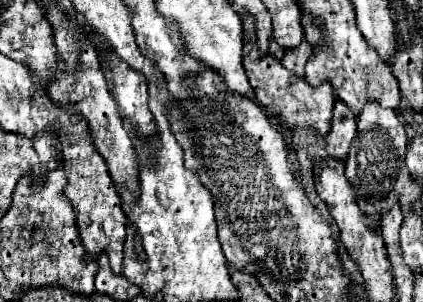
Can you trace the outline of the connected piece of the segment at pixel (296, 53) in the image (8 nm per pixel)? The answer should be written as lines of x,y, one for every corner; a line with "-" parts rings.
304,40
298,48
294,48
294,50
290,50
290,52
284,54
282,66
288,68
294,76
304,78
304,66
306,66
306,60
308,60
310,54
312,54
312,46

